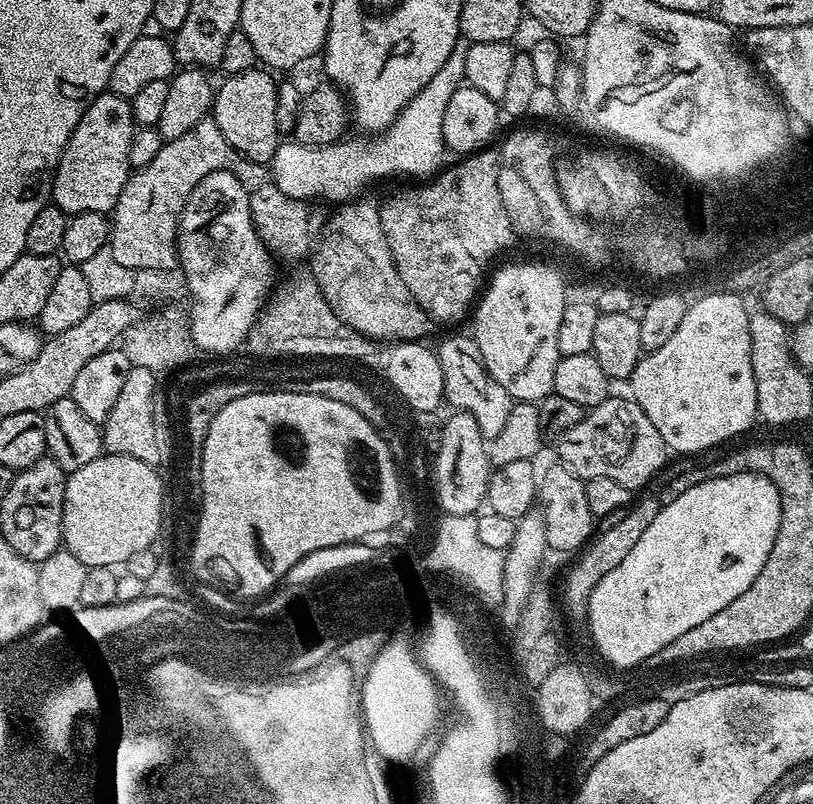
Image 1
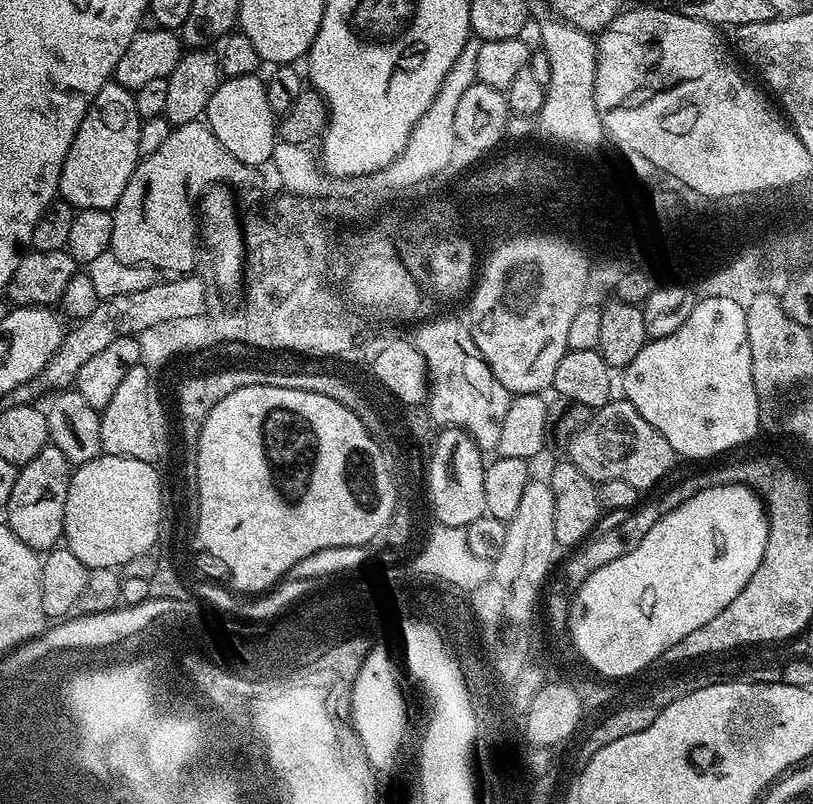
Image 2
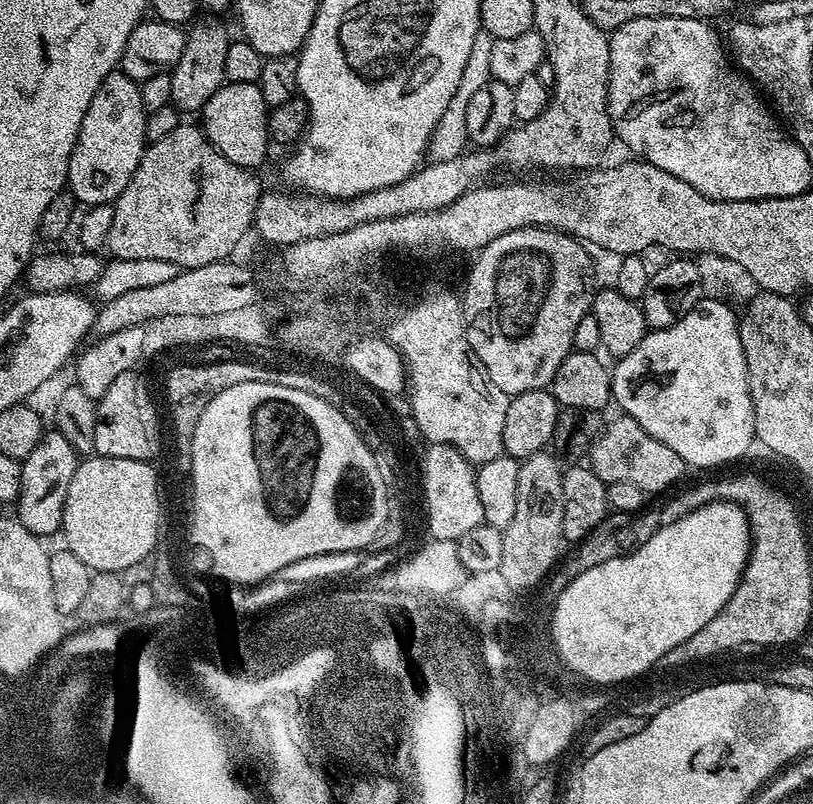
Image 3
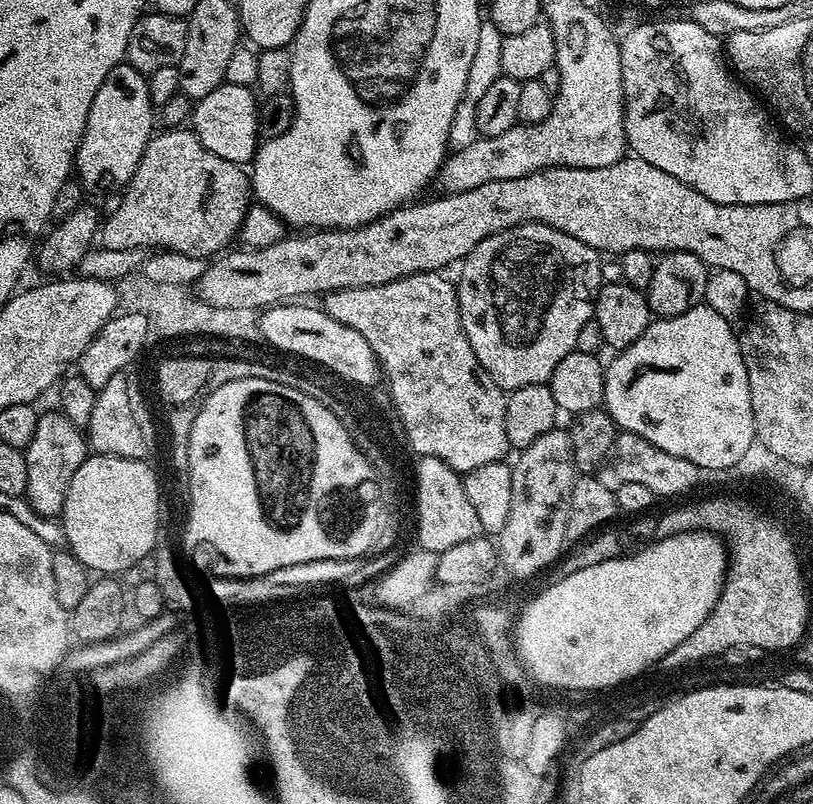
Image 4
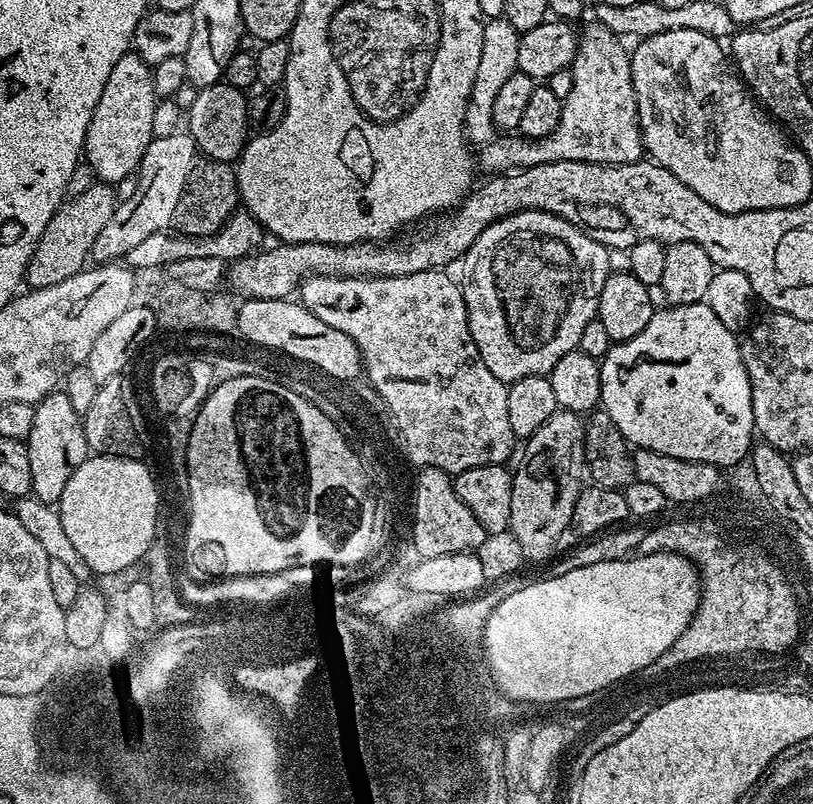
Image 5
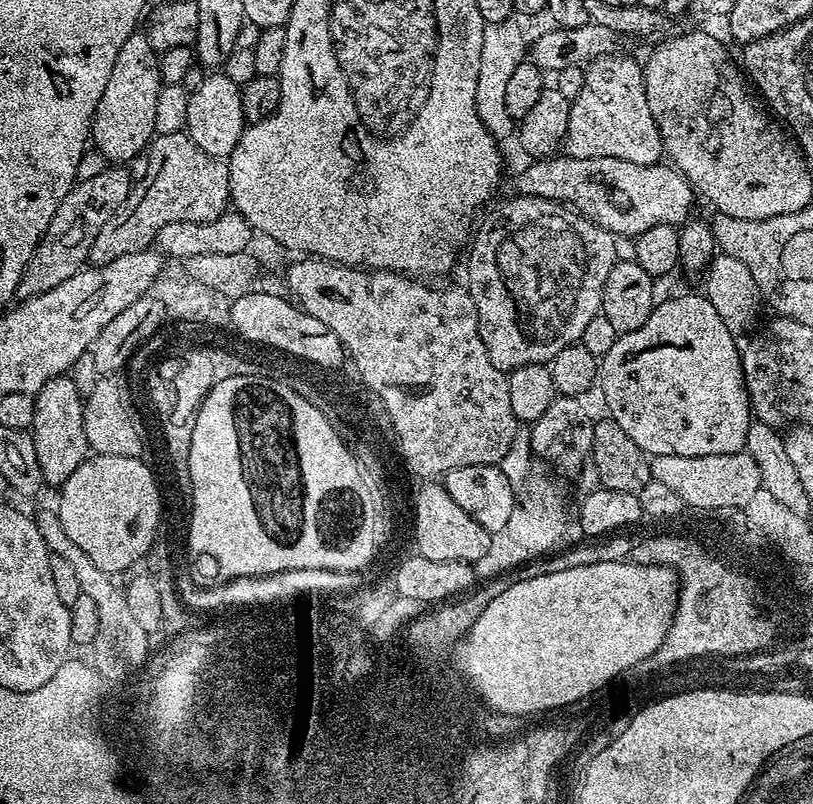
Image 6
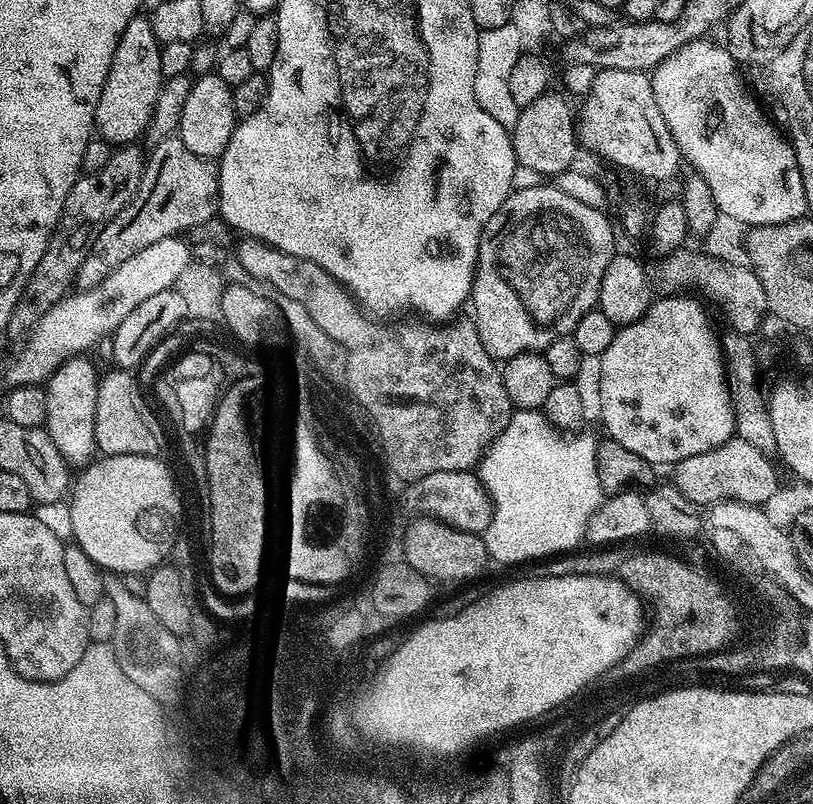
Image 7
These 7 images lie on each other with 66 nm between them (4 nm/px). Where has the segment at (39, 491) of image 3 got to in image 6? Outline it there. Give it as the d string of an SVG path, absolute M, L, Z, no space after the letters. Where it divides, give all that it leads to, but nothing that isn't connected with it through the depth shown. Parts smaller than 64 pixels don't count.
M71 375L56 376L42 391L35 395L34 422L30 429L32 445L36 451L35 467L38 476L48 484L63 486L66 478L78 470L78 466L87 460L90 447L87 432L84 429L84 402L75 388Z

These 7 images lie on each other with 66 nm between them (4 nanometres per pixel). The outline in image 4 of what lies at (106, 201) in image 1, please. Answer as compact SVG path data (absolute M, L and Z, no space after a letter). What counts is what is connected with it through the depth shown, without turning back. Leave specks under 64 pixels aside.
M121 62L106 74L102 90L94 94L94 103L86 118L86 130L76 151L75 175L89 193L113 193L127 189L138 170L138 162L154 135L154 105L148 78L132 64Z

